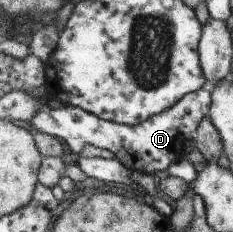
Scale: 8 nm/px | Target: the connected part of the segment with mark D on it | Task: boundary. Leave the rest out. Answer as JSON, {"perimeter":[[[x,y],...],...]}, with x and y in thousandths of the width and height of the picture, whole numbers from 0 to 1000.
{"perimeter":[[[884,375],[798,405],[781,431],[712,478],[622,513],[588,539],[511,534],[416,504],[335,457],[262,448],[236,470],[193,453],[167,470],[150,513],[124,539],[159,573],[185,573],[266,599],[309,651],[309,677],[356,651],[365,625],[412,629],[481,655],[528,720],[562,741],[674,746],[700,737],[785,677],[794,625],[833,586],[854,522],[888,500],[906,401]]]}

